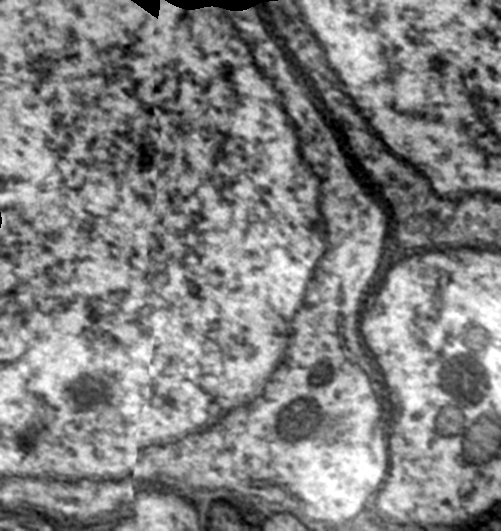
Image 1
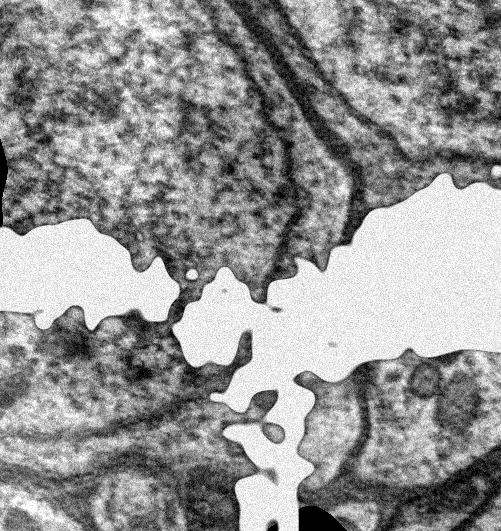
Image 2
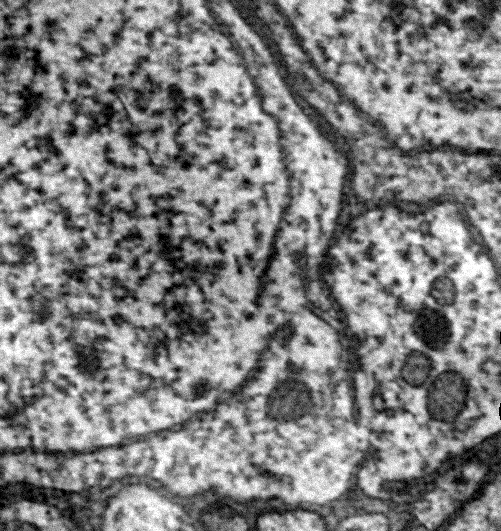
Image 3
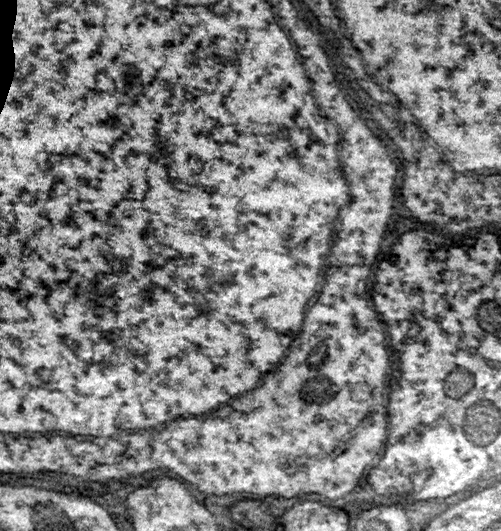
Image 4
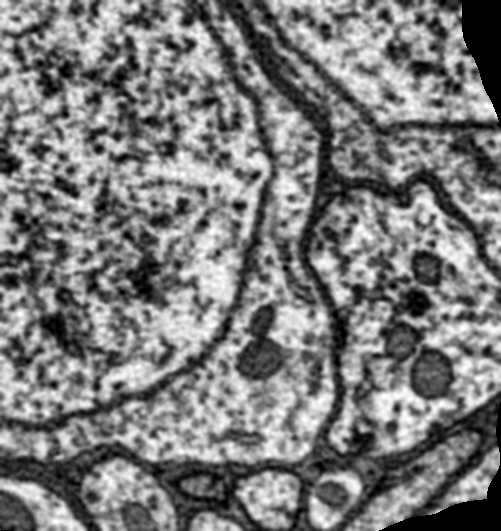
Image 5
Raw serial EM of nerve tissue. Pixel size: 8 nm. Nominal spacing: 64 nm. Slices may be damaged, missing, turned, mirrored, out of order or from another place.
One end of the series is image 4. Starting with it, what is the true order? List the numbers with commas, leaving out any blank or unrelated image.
4, 5, 3, 2, 1

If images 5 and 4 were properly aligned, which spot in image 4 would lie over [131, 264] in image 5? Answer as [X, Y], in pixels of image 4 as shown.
[194, 282]

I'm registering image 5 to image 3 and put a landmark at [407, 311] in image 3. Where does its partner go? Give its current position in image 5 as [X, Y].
[389, 286]

